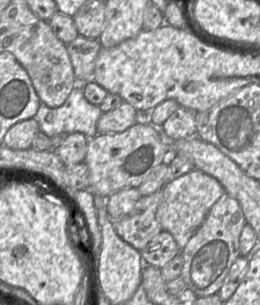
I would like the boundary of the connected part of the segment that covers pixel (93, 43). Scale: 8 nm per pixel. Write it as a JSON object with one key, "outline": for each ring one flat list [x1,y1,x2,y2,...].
{"outline":[[78,35,66,47,77,80,92,80,95,61,101,50,99,40]]}

